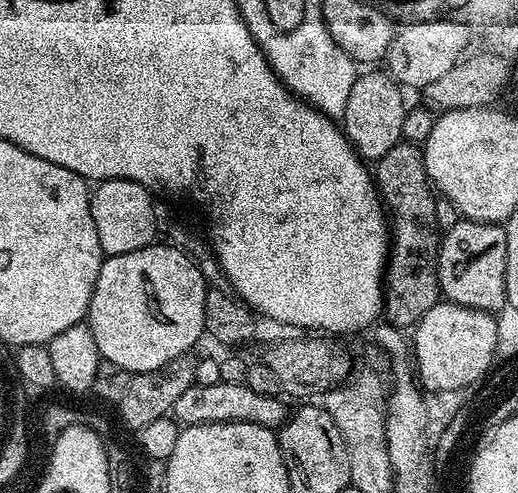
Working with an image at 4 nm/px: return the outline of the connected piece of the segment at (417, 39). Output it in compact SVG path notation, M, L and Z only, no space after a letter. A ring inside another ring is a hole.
M443 19L405 24L396 29L384 63L387 65L389 75L406 89L424 90L428 84L435 82L435 78L447 74L447 70L454 68L462 59L461 51L465 48L465 28L461 24Z

